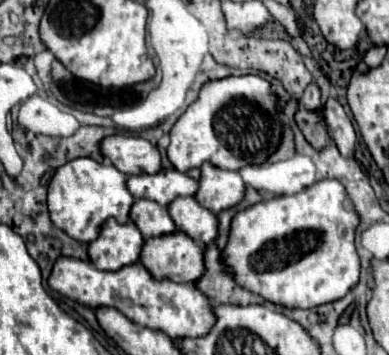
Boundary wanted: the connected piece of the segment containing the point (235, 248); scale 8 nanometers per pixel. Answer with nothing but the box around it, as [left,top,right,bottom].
[224,179,360,309]

